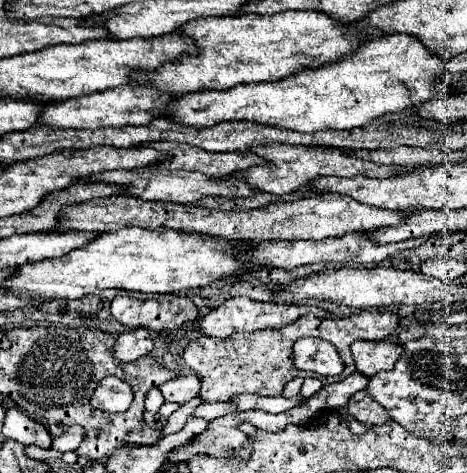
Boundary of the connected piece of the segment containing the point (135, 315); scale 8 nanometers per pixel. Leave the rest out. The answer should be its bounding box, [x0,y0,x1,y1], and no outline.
[111,296,199,332]

